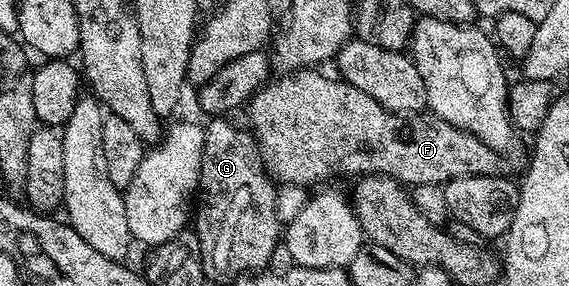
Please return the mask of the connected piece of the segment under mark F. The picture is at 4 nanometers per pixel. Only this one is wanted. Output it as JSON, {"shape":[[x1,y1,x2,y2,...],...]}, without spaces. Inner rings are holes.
{"shape":[[304,66,299,70,292,70,284,74,284,77,282,77,277,84,272,82,260,88,260,90,247,101,246,109,248,108,249,120,247,123,250,125,251,131,255,135,256,146,260,150,260,161,264,164,264,171,272,177,273,181,279,182,280,184,309,186,308,184,316,184,319,180,328,180,331,176,348,175,352,176,351,178,359,178,364,175,379,174,382,176,392,176,405,186,415,186,417,184,445,185,449,184,454,178,494,176,501,171,501,153,495,152,490,146,486,146,486,142,482,142,474,134,470,134,466,130,462,130,458,126,454,126,450,122,446,122,442,118,438,118,431,114,412,114,407,116,398,112,391,112,382,107,378,102,374,102,374,98,370,98,370,94,358,90,358,86,348,84,342,78,336,80,327,80,327,78,320,73,320,70,312,66]]}

